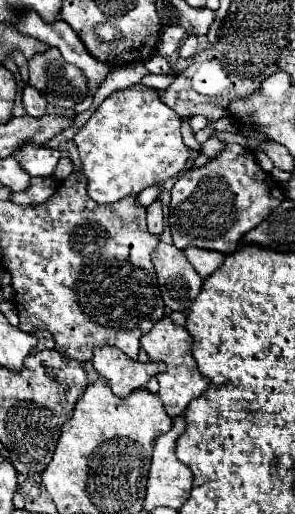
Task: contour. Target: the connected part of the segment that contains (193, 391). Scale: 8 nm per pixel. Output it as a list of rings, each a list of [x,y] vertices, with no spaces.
[[[167,316],[161,318],[143,338],[141,338],[141,346],[145,348],[145,352],[149,354],[149,360],[161,360],[167,364],[167,370],[161,372],[157,376],[159,380],[159,398],[163,400],[163,408],[165,412],[175,418],[175,416],[181,416],[187,408],[187,404],[201,396],[207,386],[209,386],[209,380],[197,370],[197,364],[195,364],[195,358],[191,354],[191,344],[193,344],[193,338],[191,334],[179,326],[179,324],[173,324]]]

